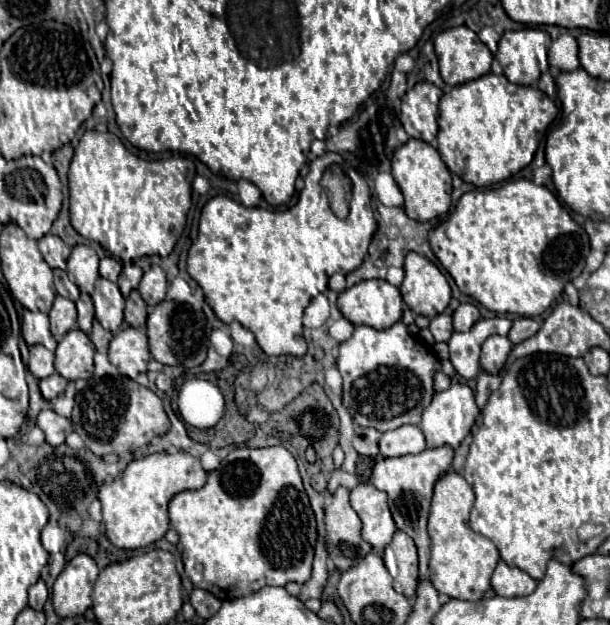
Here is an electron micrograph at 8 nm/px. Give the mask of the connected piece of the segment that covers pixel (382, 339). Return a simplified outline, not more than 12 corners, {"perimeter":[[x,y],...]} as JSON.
{"perimeter":[[403,321],[339,345],[361,427],[419,425],[439,359]]}

